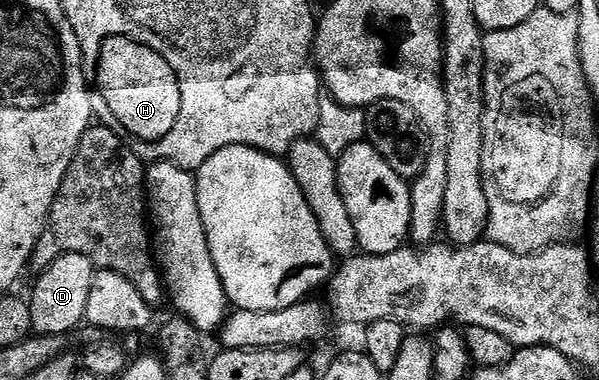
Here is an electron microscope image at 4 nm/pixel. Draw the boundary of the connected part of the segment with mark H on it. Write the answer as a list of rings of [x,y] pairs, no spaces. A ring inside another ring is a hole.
[[[109,37],[97,51],[97,86],[114,118],[143,144],[159,142],[173,130],[181,112],[181,90],[176,74],[157,52],[127,37]]]

